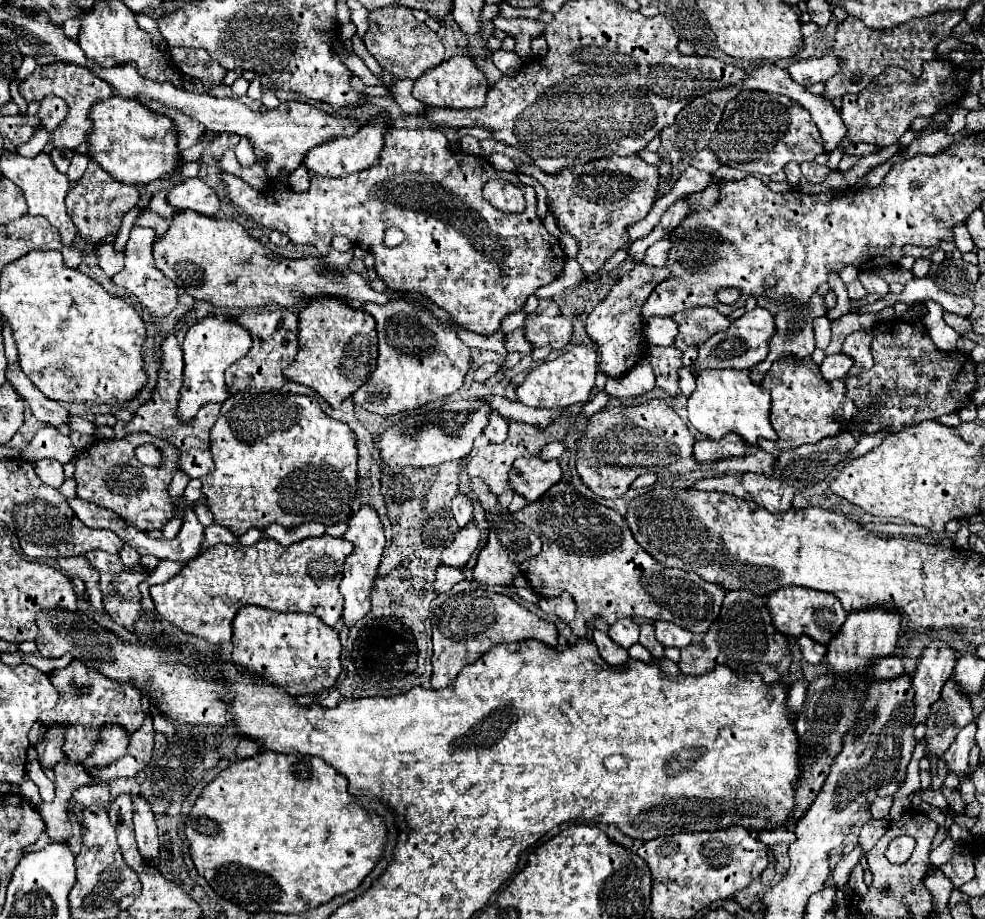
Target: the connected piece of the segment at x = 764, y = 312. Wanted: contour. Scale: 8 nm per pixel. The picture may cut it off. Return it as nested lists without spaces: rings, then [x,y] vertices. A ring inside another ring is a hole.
[[[754,307],[746,311],[740,319],[732,321],[726,331],[714,333],[702,347],[696,359],[698,367],[722,367],[722,369],[752,369],[754,365],[762,363],[770,349],[770,339],[776,333],[776,315],[764,307]]]

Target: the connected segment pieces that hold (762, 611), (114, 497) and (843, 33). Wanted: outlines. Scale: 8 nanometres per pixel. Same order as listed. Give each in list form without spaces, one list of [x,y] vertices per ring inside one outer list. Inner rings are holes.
[[[728,591],[720,609],[718,619],[710,625],[708,633],[700,641],[702,647],[680,649],[682,657],[678,667],[686,675],[702,675],[716,665],[728,665],[742,673],[760,673],[768,683],[780,681],[790,667],[790,651],[784,635],[772,625],[770,613],[762,597],[750,591]]]
[[[130,433],[122,439],[98,439],[76,461],[74,471],[74,479],[78,483],[76,495],[90,503],[112,509],[116,515],[120,515],[124,521],[138,527],[140,531],[162,529],[172,517],[184,513],[186,507],[184,499],[180,499],[180,503],[174,505],[168,493],[172,475],[178,471],[178,461],[180,461],[178,447],[172,445],[168,439],[160,439],[150,433]],[[142,443],[154,443],[156,447],[162,449],[164,463],[160,467],[142,465],[134,457],[134,449]]]
[[[966,9],[940,11],[928,17],[910,19],[892,29],[870,29],[858,17],[850,15],[836,27],[834,53],[840,59],[840,71],[832,79],[828,79],[824,97],[836,99],[848,93],[860,93],[888,67],[902,67],[914,77],[918,77],[922,73],[922,65],[936,57],[936,47],[950,37],[950,29],[958,25],[964,19],[964,15]]]

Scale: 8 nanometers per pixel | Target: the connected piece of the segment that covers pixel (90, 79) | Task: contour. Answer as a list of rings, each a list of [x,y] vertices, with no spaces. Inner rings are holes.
[[[68,63],[38,65],[34,69],[34,73],[20,83],[20,93],[24,95],[24,99],[28,103],[32,99],[44,99],[46,95],[58,95],[58,97],[62,97],[68,103],[70,111],[66,115],[66,121],[60,123],[54,129],[54,147],[62,147],[62,149],[76,149],[78,145],[86,143],[86,137],[90,137],[90,133],[92,133],[90,111],[92,111],[94,103],[110,99],[114,95],[110,83],[98,79],[96,75],[90,75],[90,71],[86,71],[86,67],[68,65]]]

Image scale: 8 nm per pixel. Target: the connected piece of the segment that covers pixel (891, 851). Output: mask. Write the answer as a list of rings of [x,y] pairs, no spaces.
[[[904,835],[904,837],[890,841],[888,851],[886,851],[886,859],[890,863],[906,863],[908,857],[912,855],[912,851],[914,851],[914,839]]]

